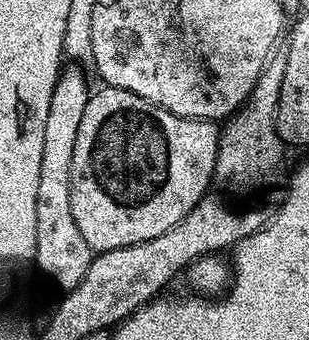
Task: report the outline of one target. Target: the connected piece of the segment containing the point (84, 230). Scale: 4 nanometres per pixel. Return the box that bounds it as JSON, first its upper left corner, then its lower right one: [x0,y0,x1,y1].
[71,85,220,253]

